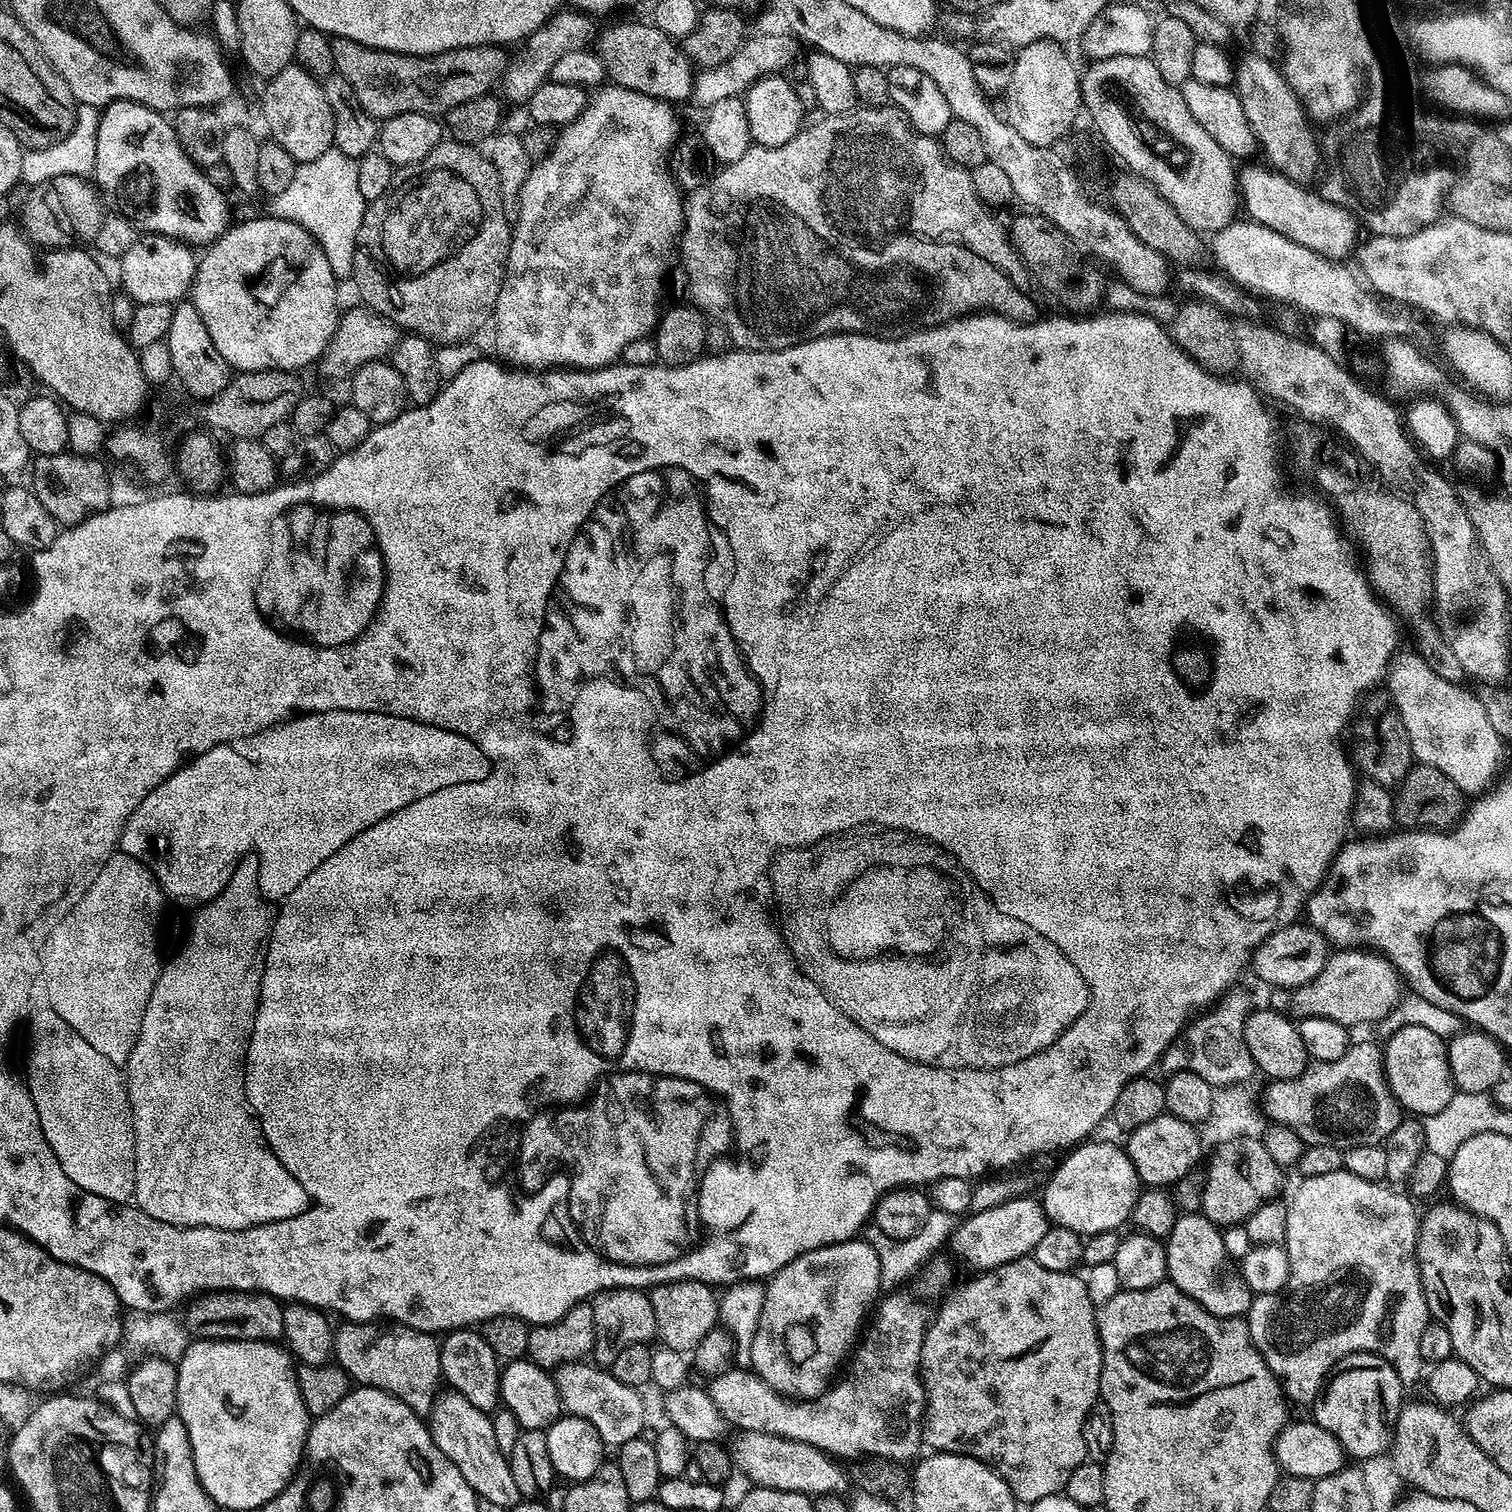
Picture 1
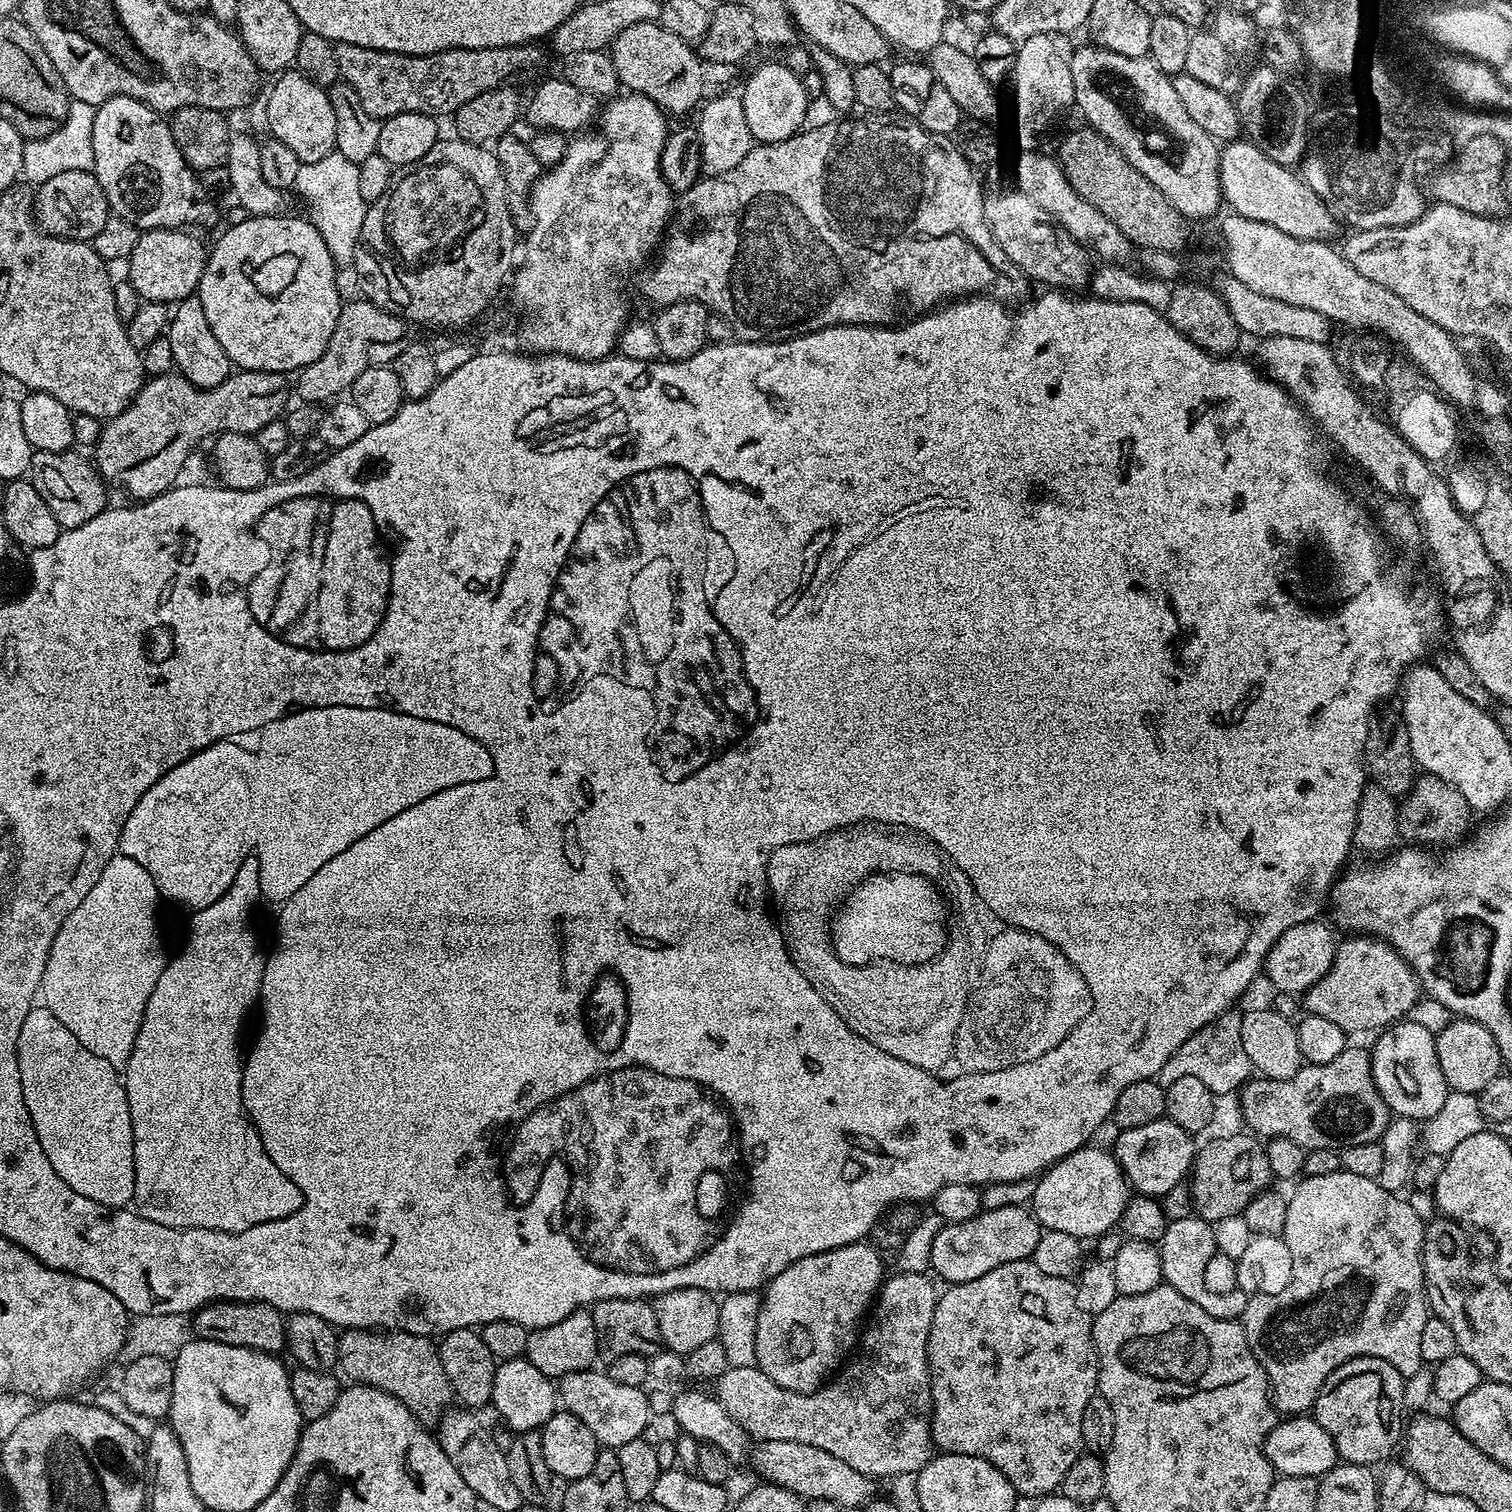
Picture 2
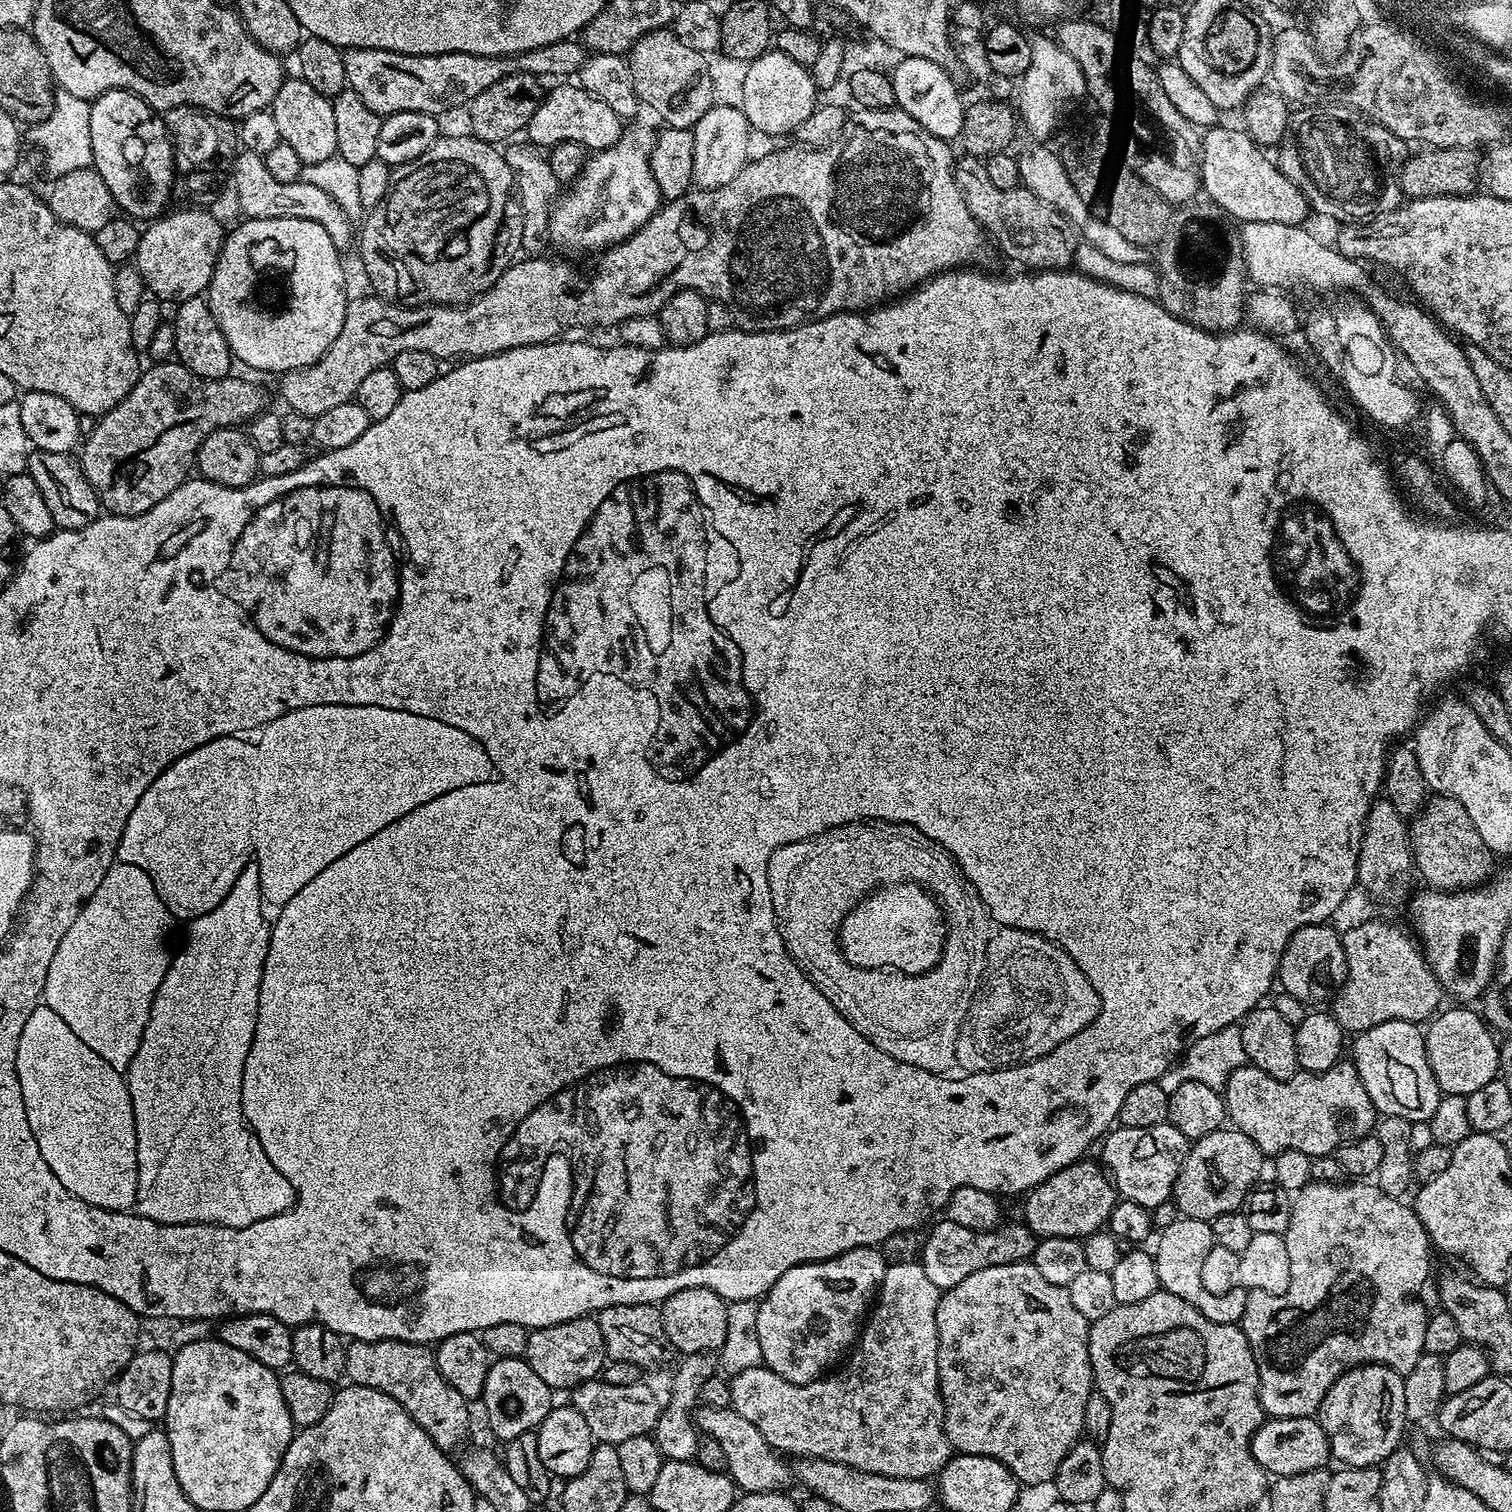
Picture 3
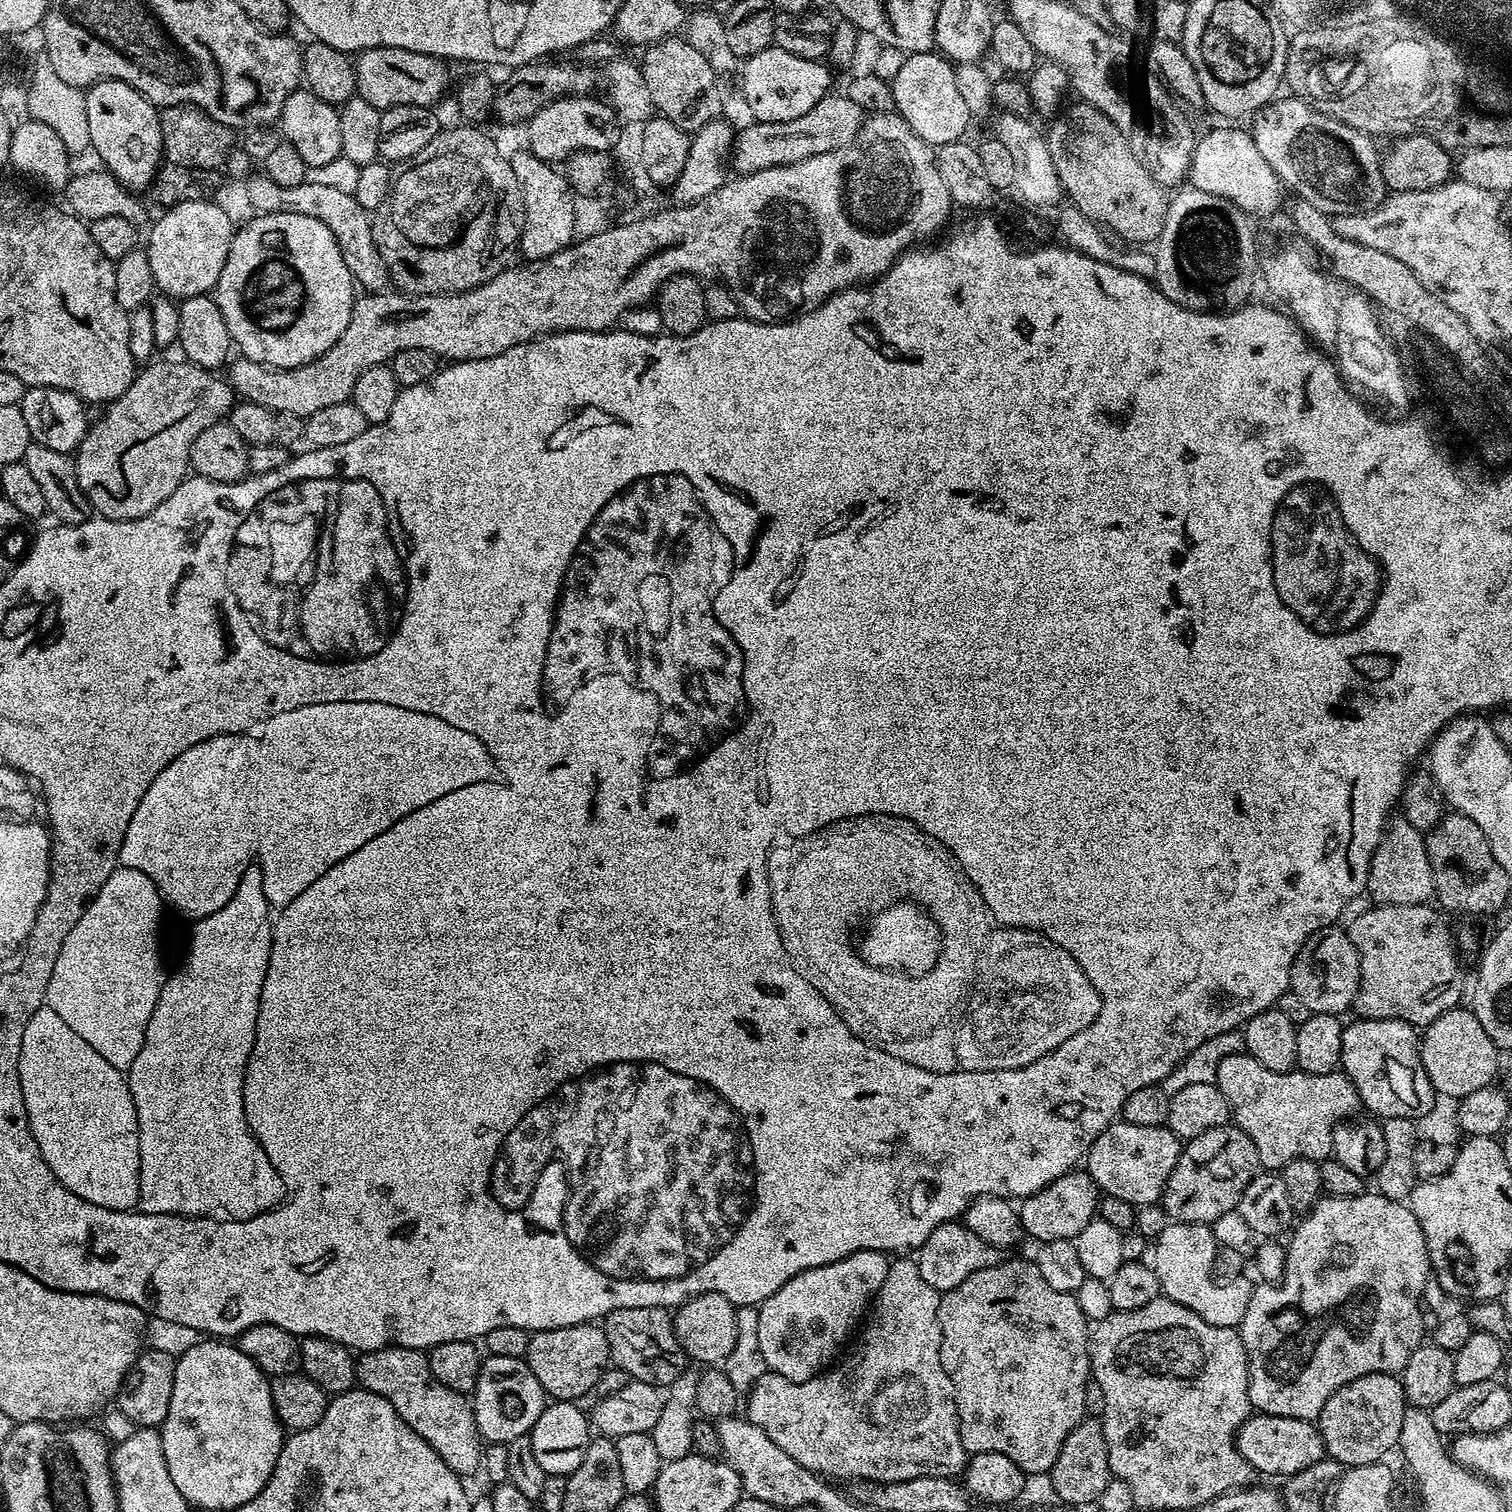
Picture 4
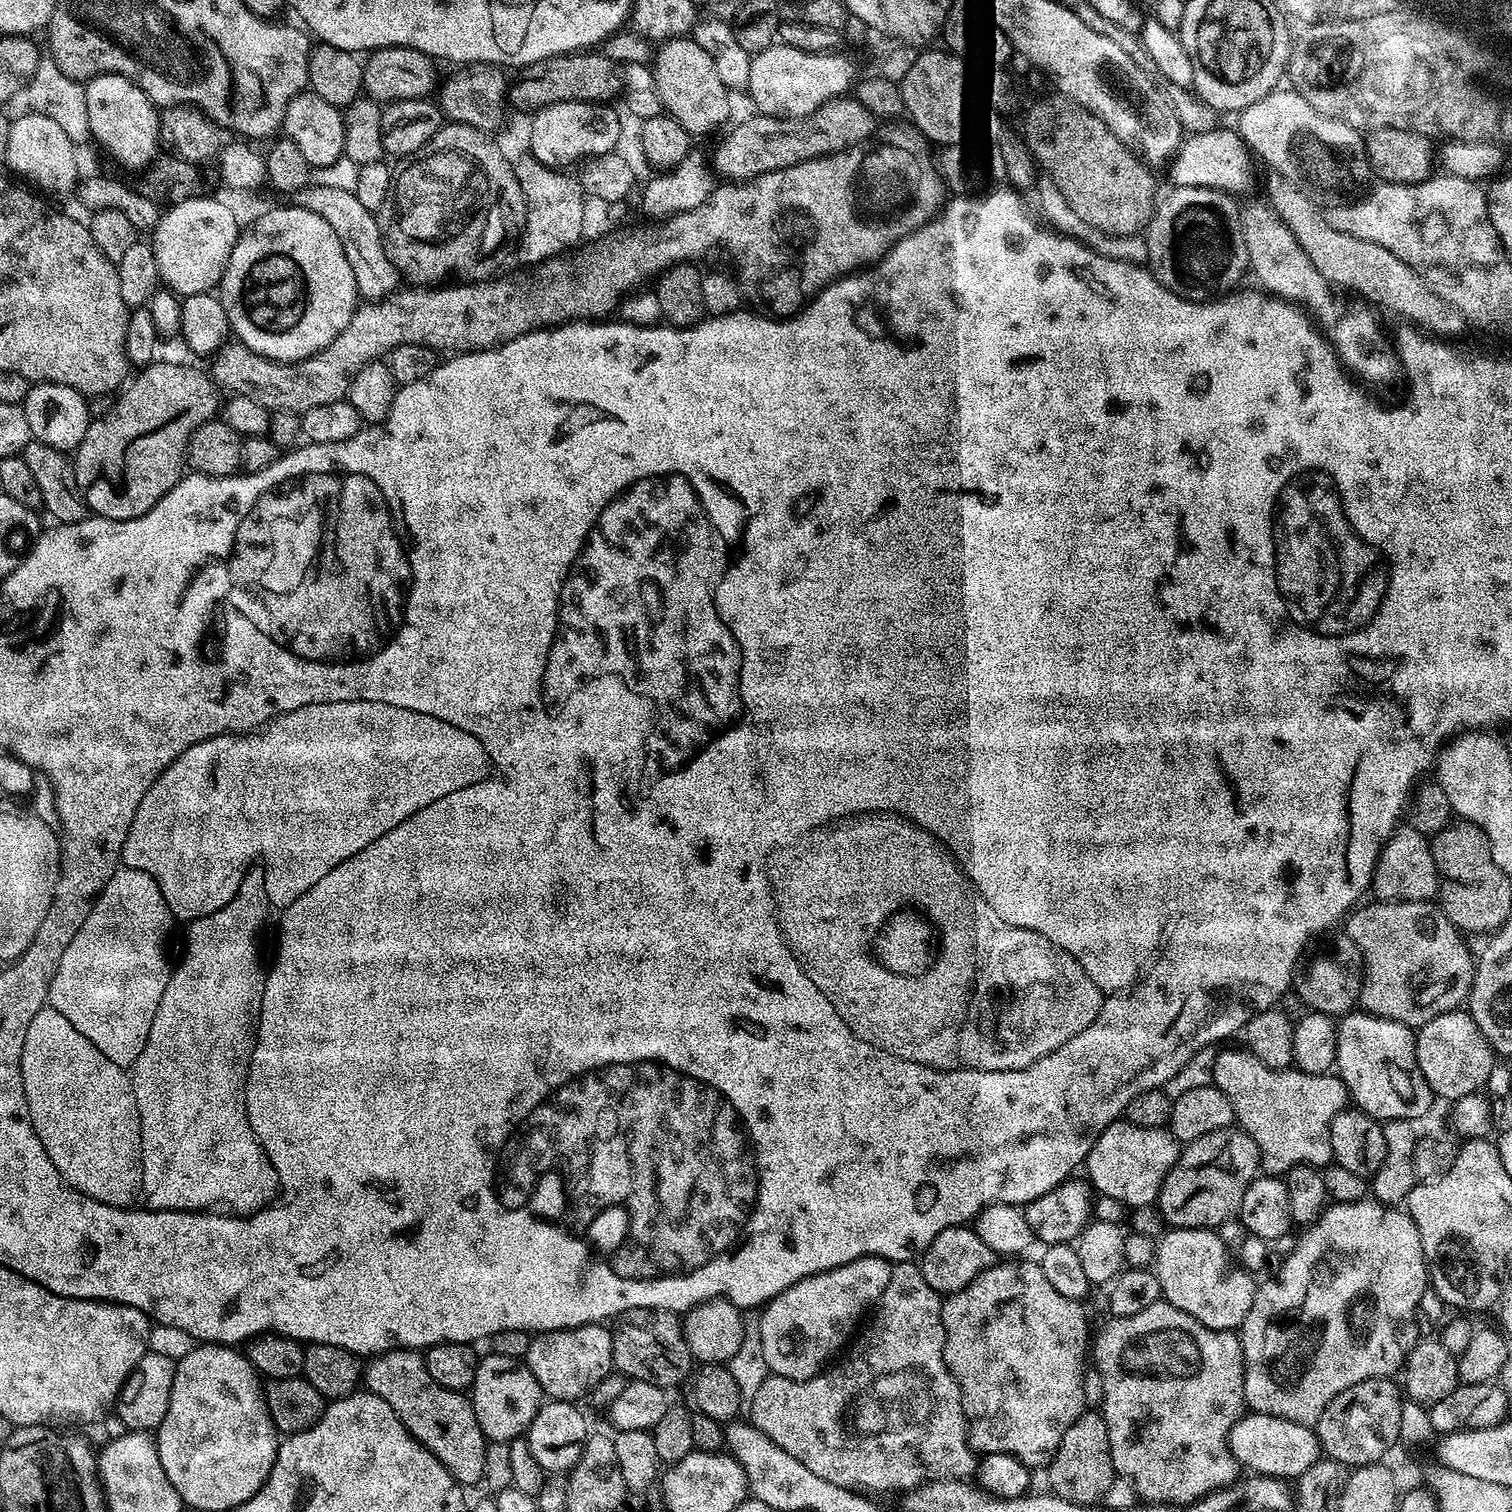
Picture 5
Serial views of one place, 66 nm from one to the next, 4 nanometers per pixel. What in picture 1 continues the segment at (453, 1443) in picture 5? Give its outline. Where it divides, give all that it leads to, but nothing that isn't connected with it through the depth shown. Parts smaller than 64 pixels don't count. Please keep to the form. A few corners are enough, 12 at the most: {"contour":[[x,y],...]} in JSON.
{"contour":[[344,1322],[332,1354],[349,1381],[422,1418],[440,1340],[395,1322]]}

